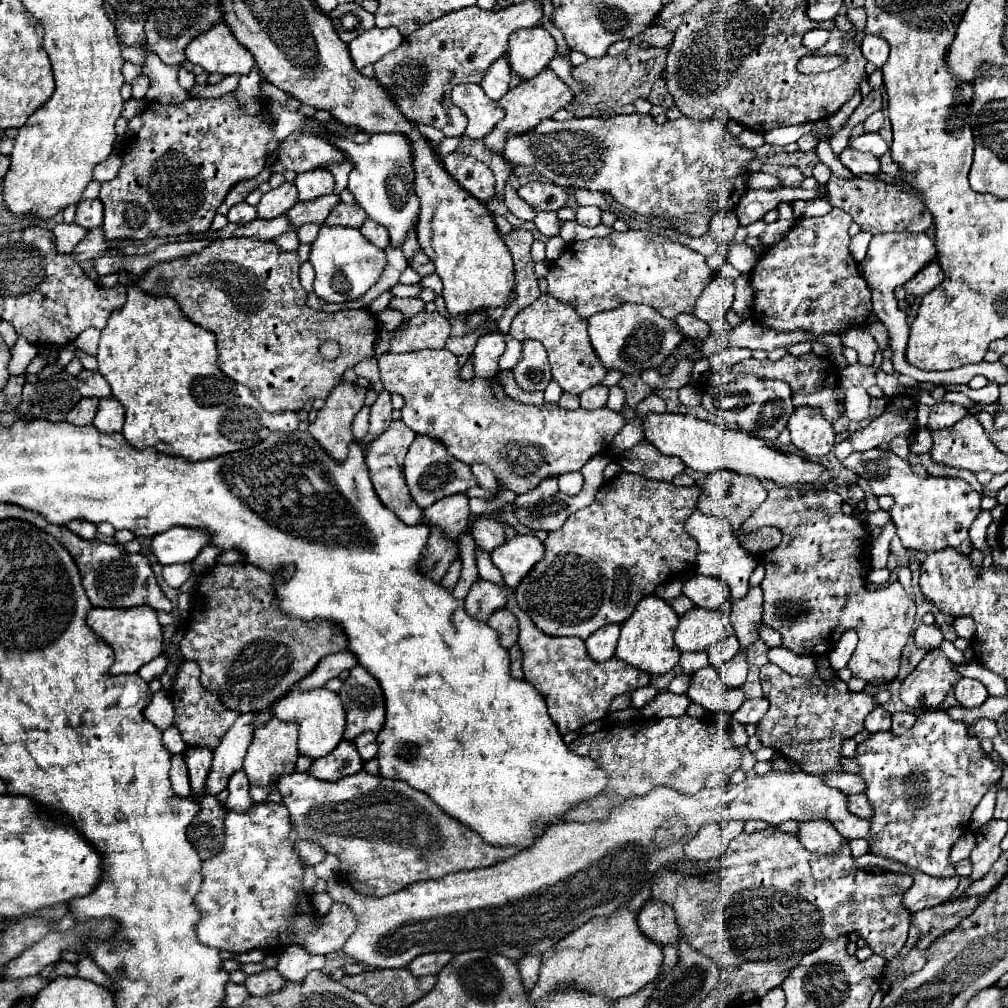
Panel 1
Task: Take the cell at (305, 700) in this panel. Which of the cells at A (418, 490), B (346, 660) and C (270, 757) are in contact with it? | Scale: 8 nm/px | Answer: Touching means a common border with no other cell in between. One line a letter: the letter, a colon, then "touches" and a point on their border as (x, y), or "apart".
A: apart
B: touches (309, 690)
C: touches (297, 730)

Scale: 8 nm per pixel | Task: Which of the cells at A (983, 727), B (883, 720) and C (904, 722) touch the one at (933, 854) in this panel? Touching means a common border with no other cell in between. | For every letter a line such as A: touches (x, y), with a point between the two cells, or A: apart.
A: touches (973, 734)
B: touches (880, 731)
C: touches (905, 730)

